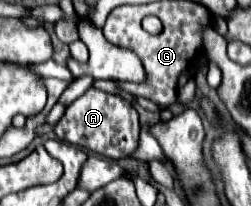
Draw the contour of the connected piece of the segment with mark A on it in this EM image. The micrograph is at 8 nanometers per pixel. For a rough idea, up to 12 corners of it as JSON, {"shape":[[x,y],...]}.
{"shape":[[89,88],[55,124],[105,158],[139,146],[133,102]]}

